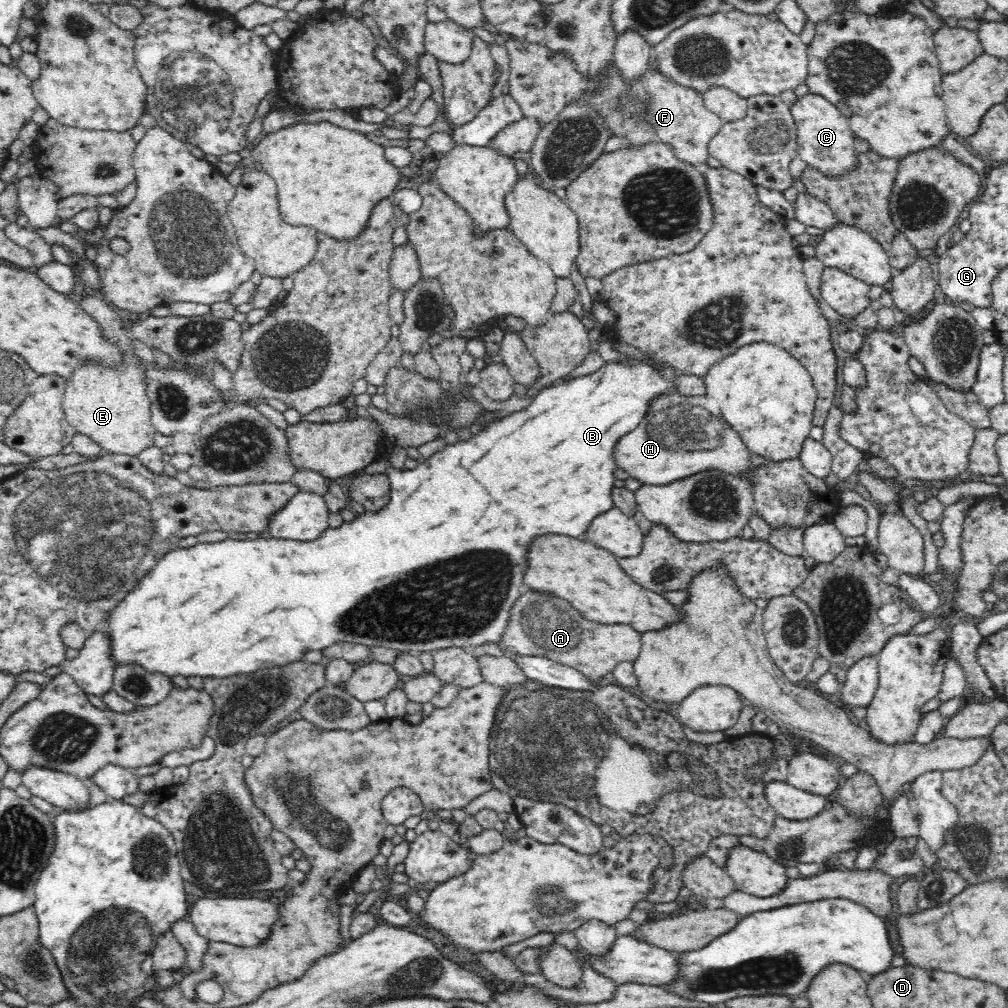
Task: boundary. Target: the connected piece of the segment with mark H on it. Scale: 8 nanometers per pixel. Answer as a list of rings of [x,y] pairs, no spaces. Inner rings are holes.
[[[680,376],[678,392],[668,392],[664,398],[658,398],[642,424],[629,433],[616,444],[614,459],[622,470],[644,485],[662,486],[710,469],[740,477],[752,487],[755,483],[758,467],[752,465],[754,454],[707,396],[703,377]]]

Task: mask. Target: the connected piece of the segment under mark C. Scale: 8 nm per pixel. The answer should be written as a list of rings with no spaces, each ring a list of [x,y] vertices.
[[[810,93],[798,97],[790,110],[797,126],[797,152],[800,159],[826,177],[848,176],[850,172],[858,170],[860,165],[857,156],[862,152],[854,148],[856,136],[847,118],[836,106],[820,95]]]

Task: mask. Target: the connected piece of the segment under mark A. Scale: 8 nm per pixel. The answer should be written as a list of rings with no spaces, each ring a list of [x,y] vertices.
[[[529,591],[520,595],[508,624],[497,643],[507,657],[538,656],[579,670],[594,682],[609,681],[612,669],[620,662],[638,660],[641,633],[627,624],[604,624],[586,620],[576,608],[556,595]]]

